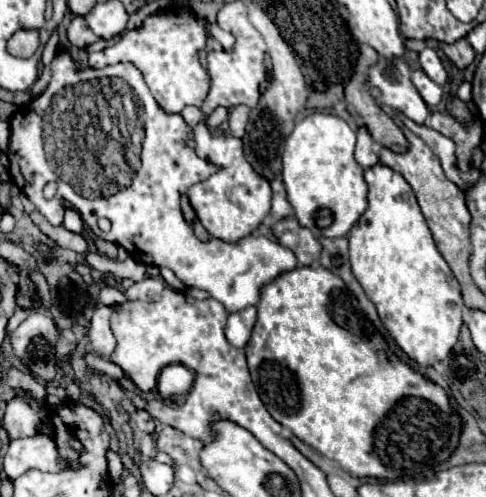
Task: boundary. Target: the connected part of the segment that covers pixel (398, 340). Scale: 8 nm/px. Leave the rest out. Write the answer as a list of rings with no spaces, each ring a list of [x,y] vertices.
[[[377,164],[365,172],[365,182],[369,188],[367,210],[363,212],[359,224],[349,232],[349,262],[353,276],[363,286],[367,298],[375,304],[383,326],[389,330],[395,344],[409,356],[409,360],[417,362],[419,366],[433,366],[451,354],[463,326],[461,316],[465,304],[461,300],[459,284],[449,264],[439,254],[413,190],[405,178],[391,168]]]

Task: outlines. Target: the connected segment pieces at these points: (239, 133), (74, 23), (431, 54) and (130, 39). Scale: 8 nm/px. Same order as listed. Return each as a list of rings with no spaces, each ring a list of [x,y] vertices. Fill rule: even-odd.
[[[247,106],[231,108],[231,112],[229,112],[229,128],[231,128],[231,134],[235,138],[243,138],[247,120],[249,120],[249,108]]]
[[[75,16],[67,28],[67,40],[77,48],[85,48],[85,46],[93,44],[97,40],[97,36],[91,32],[91,28],[87,26],[83,16]]]
[[[425,48],[421,54],[419,54],[419,64],[423,68],[423,72],[433,80],[437,82],[439,86],[443,86],[447,82],[447,72],[443,68],[443,62],[439,60],[437,52],[431,50],[431,48]]]
[[[167,6],[165,10],[147,16],[139,28],[123,32],[113,46],[101,52],[91,52],[89,66],[105,68],[107,64],[131,62],[143,72],[159,106],[167,112],[181,112],[187,104],[201,106],[209,92],[209,76],[199,62],[199,50],[207,48],[209,36],[211,34],[201,26],[199,16],[189,14],[185,6]]]

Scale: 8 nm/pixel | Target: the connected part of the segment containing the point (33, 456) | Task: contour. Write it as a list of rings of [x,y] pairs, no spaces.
[[[35,434],[33,438],[19,438],[9,444],[7,456],[3,460],[3,470],[7,476],[15,480],[31,468],[41,472],[57,472],[63,468],[61,452],[51,436]]]

